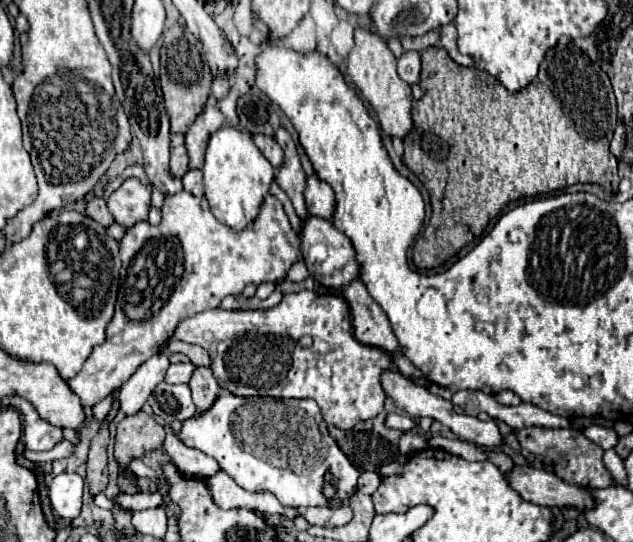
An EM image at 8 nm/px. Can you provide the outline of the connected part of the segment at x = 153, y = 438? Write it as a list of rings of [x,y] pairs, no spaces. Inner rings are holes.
[[[137,413],[133,417],[125,417],[117,425],[115,435],[115,459],[125,473],[135,479],[137,487],[147,487],[149,493],[157,491],[157,485],[149,477],[135,477],[129,469],[129,463],[147,451],[159,451],[163,447],[165,431],[163,427],[147,413]]]

